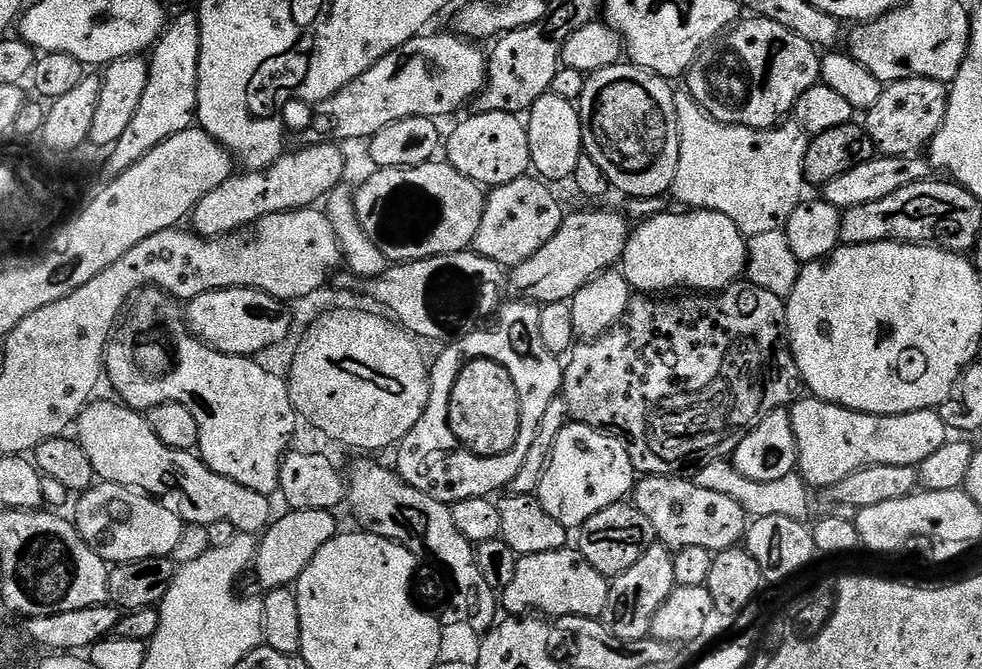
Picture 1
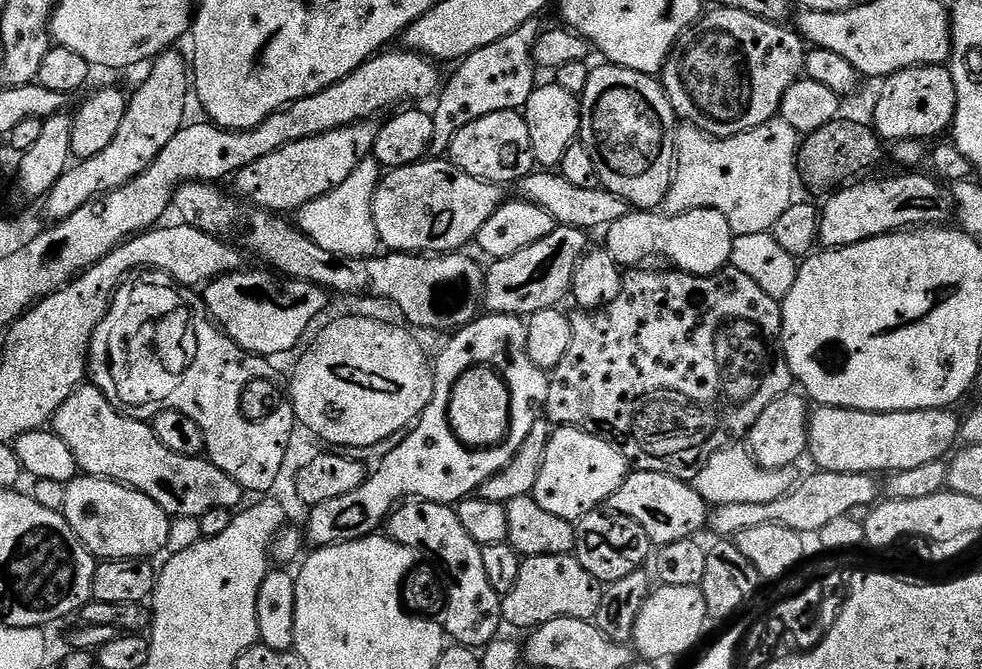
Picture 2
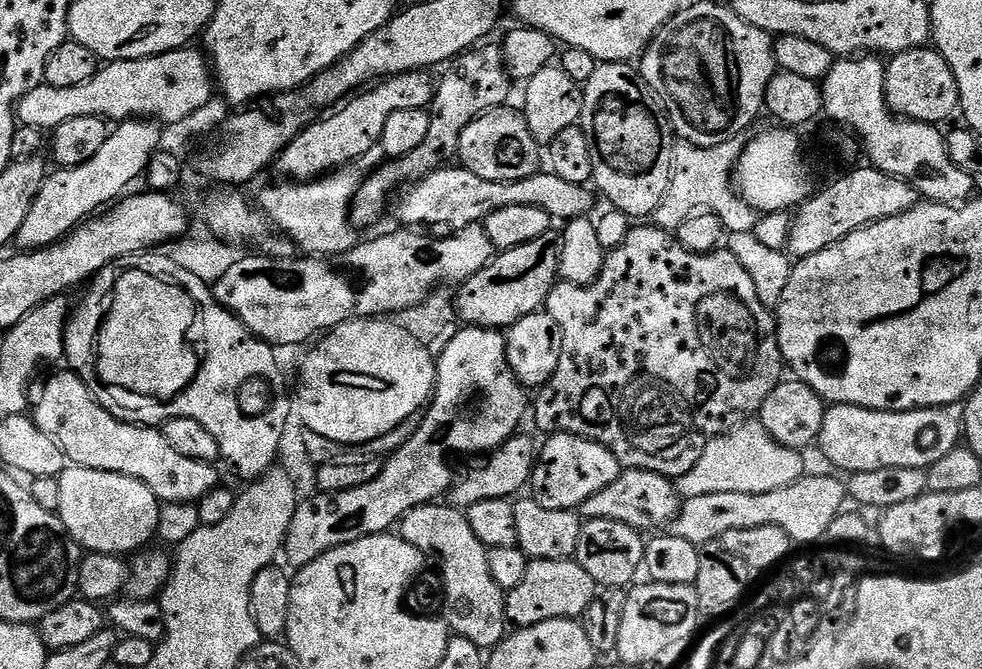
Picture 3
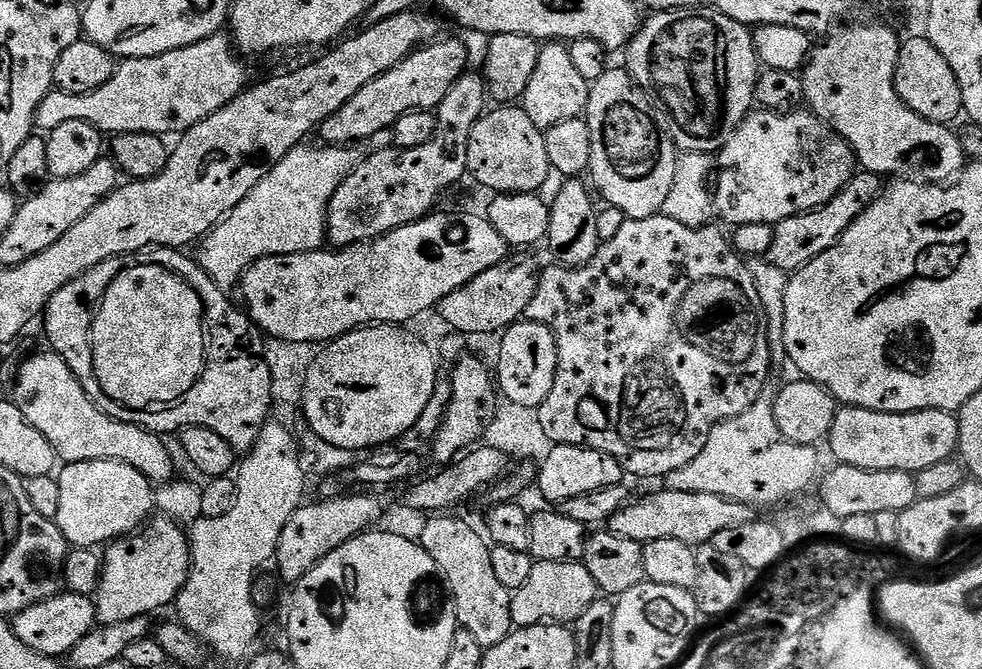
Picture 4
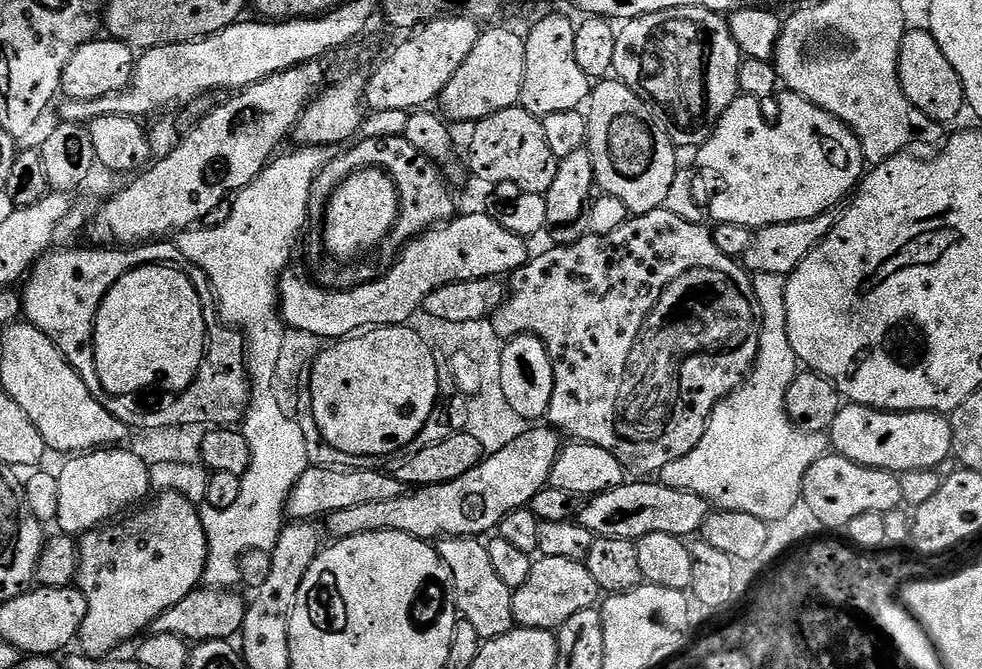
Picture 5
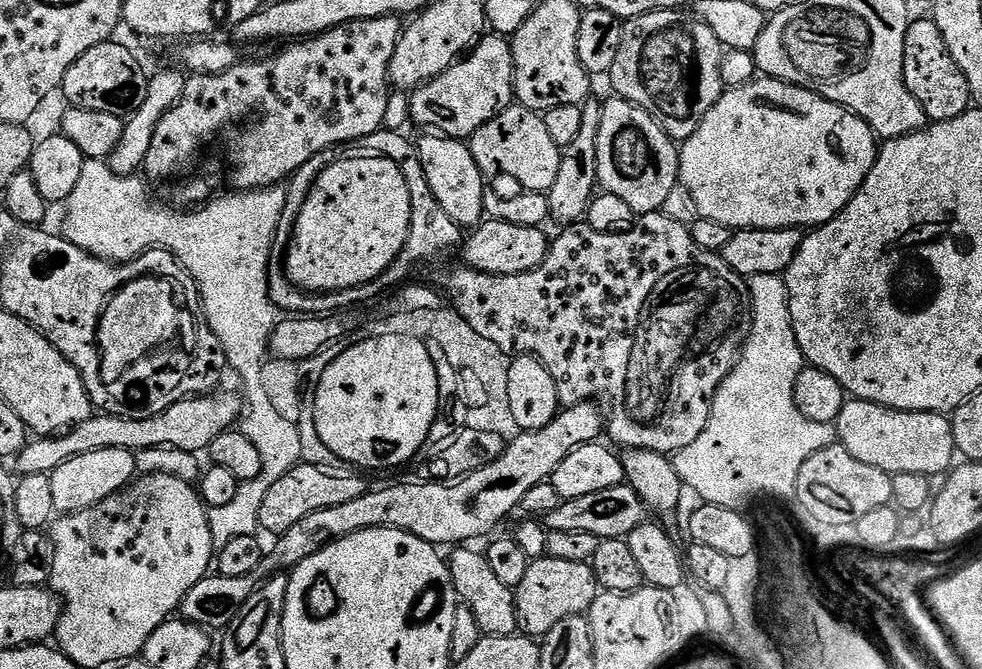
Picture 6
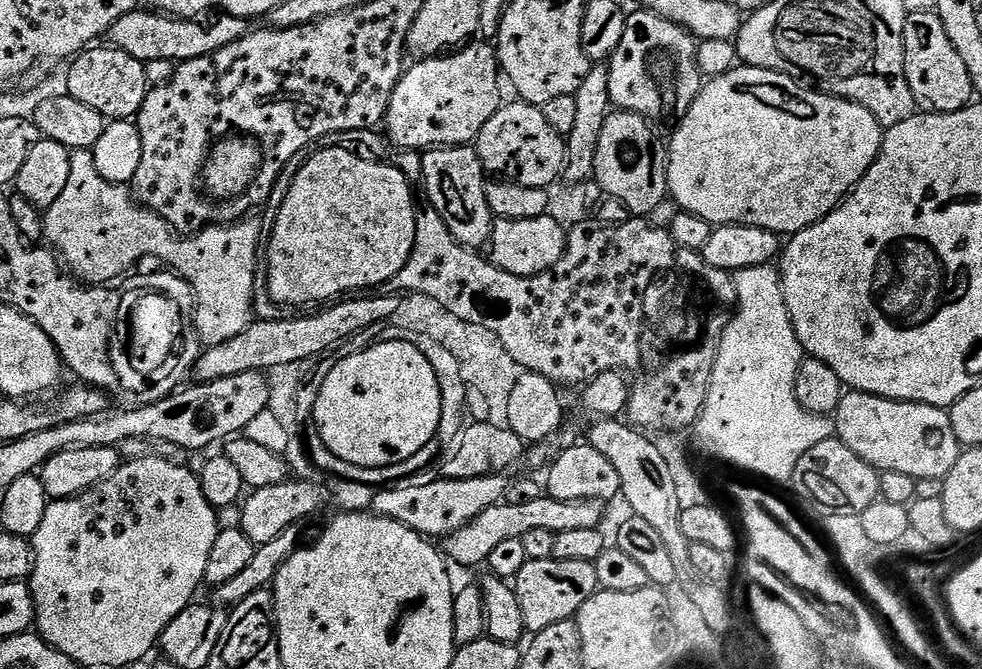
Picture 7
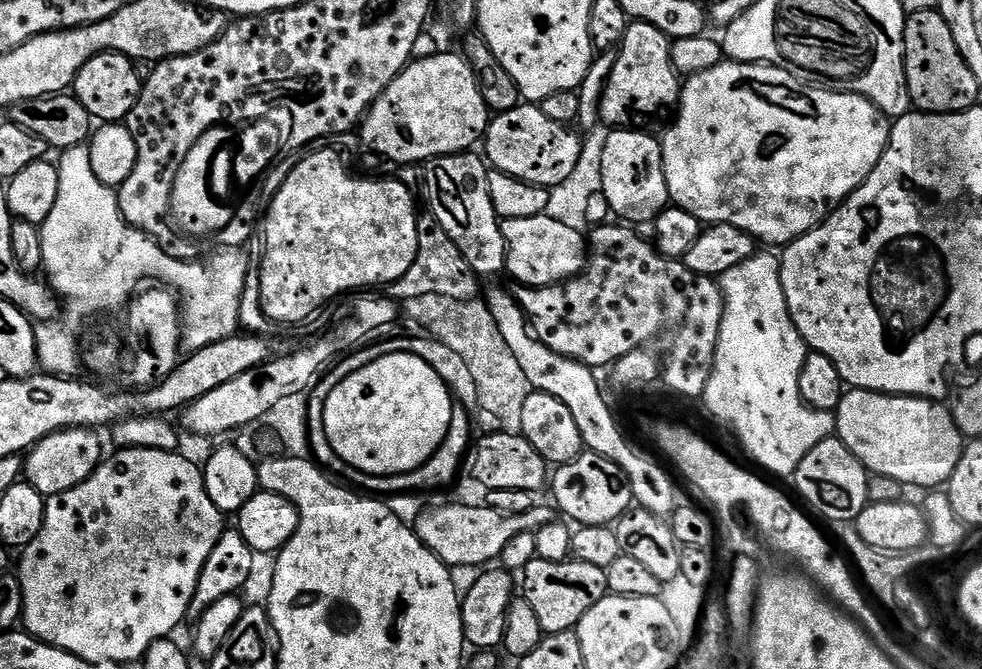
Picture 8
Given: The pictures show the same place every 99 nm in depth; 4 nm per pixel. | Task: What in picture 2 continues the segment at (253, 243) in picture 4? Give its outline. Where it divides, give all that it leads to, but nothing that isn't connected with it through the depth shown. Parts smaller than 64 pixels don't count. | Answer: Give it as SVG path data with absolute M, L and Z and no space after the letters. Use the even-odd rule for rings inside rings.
M369 158L342 182L330 194L322 194L322 198L314 198L306 206L302 206L295 213L294 220L300 231L305 232L322 250L330 250L330 254L345 256L351 260L362 260L377 255L381 247L380 235L374 226L372 213L372 199L376 188L382 179L380 163L374 158Z

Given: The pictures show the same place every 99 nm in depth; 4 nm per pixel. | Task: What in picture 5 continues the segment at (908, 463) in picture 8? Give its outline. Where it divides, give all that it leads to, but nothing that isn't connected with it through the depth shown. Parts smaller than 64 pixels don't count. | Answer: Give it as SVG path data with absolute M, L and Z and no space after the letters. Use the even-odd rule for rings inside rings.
M851 402L845 403L840 409L838 418L834 418L830 429L830 444L839 455L844 456L848 460L858 462L867 468L885 468L888 472L895 472L897 474L909 472L910 470L922 470L923 468L939 469L941 467L940 463L942 463L947 456L951 457L953 455L952 426L947 415L939 412L882 412L879 408L867 408L865 404L853 404Z

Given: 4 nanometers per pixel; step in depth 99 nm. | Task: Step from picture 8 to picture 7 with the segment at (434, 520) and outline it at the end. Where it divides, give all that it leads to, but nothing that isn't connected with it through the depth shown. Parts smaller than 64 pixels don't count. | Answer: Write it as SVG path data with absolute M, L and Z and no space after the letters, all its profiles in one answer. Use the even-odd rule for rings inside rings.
M550 495L538 498L535 502L518 502L510 504L501 502L495 504L490 510L484 510L482 514L462 530L447 537L442 544L442 552L453 565L461 564L464 568L476 568L487 565L490 554L509 538L522 539L529 530L550 530L551 532L565 532L566 530L590 530L600 528L604 520L603 500L575 500L574 502L562 502L555 500Z

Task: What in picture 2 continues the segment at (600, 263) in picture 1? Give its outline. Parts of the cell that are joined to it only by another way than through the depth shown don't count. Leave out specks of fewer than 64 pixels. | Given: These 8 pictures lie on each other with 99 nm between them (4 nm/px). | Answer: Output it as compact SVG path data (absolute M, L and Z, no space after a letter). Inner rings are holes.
M557 226L542 242L534 242L534 246L526 246L526 250L518 250L518 254L510 254L510 258L492 260L487 265L484 274L484 303L483 307L489 313L497 316L519 316L527 318L533 316L538 310L555 308L563 305L563 300L571 293L572 279L576 273L584 253L589 251L589 233L583 228L566 228Z

